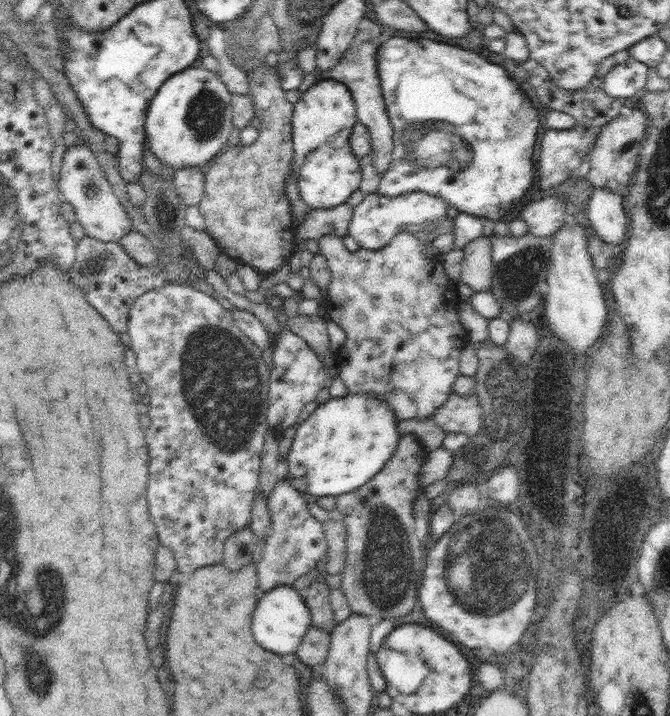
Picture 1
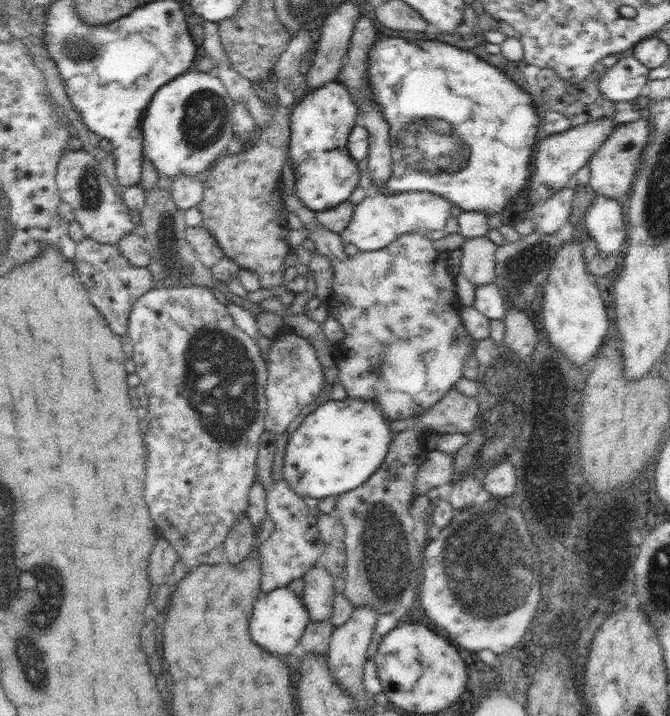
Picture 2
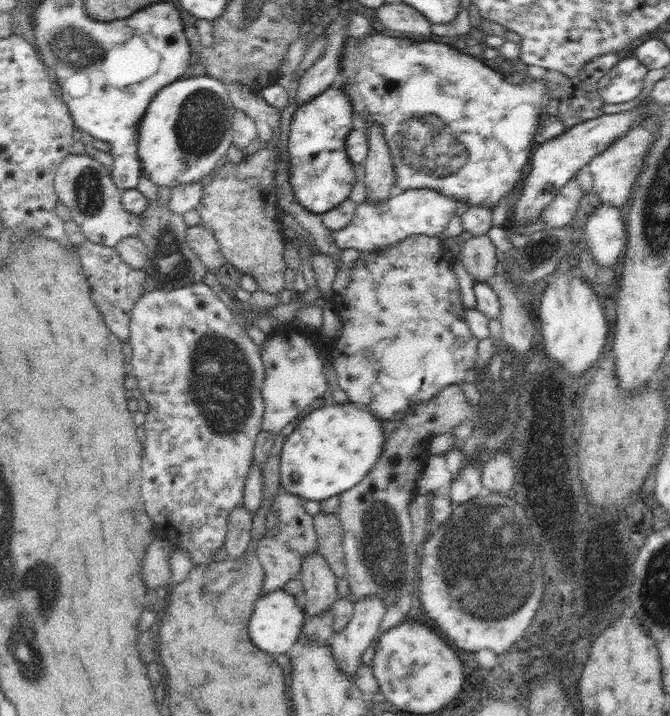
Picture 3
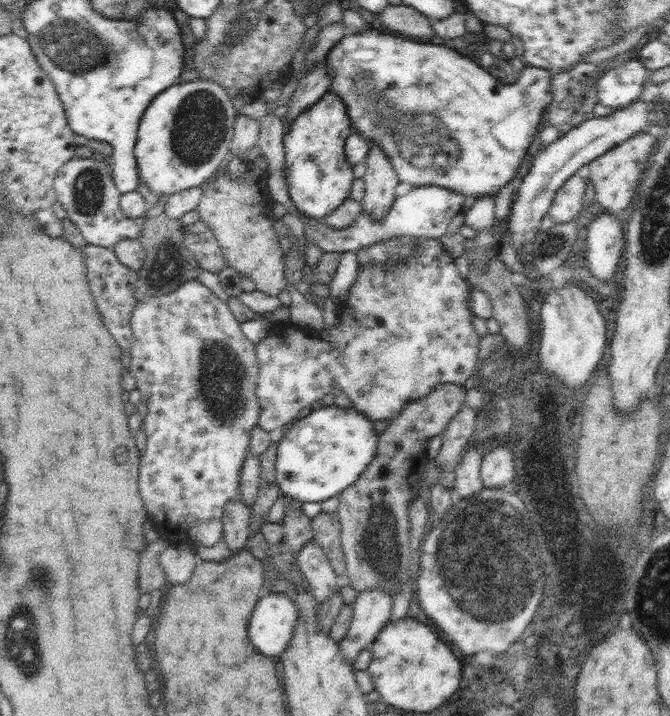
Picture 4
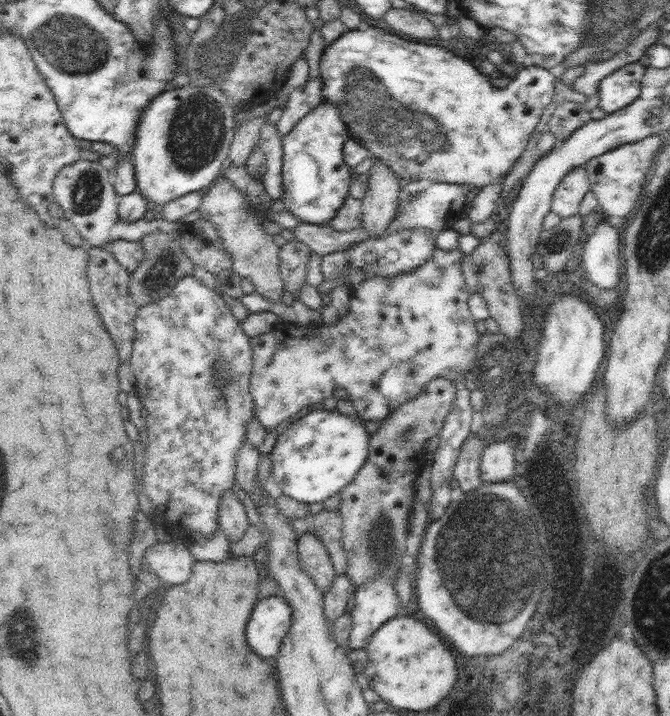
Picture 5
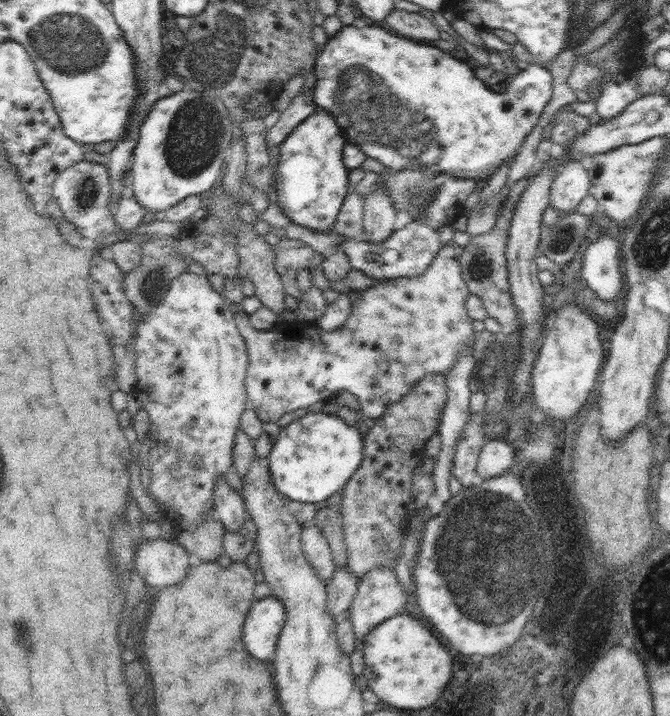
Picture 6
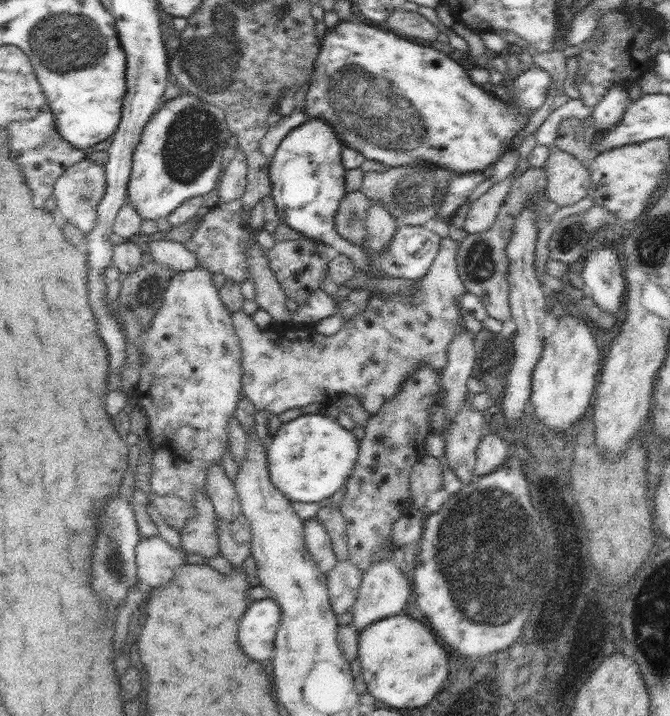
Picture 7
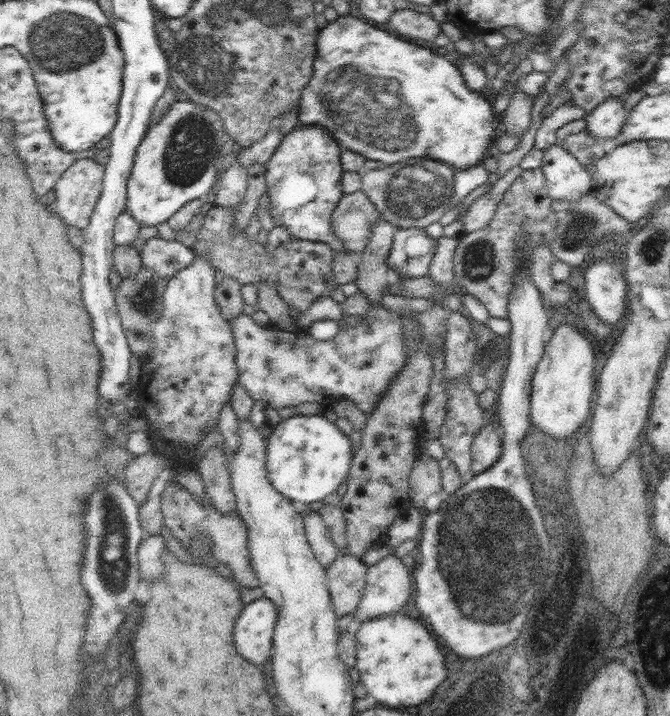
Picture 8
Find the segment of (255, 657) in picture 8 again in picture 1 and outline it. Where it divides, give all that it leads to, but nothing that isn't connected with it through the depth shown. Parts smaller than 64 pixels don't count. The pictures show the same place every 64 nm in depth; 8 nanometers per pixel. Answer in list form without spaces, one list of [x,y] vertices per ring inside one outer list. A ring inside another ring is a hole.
[[[282,585],[266,591],[259,598],[252,618],[252,632],[256,642],[276,654],[294,654],[311,626],[310,609],[304,600],[292,585]]]

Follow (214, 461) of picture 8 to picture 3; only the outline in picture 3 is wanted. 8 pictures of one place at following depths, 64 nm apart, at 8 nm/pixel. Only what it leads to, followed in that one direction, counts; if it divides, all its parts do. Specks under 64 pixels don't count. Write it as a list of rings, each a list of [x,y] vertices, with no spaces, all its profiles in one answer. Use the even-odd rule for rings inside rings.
[[[238,507],[230,514],[225,537],[225,548],[229,558],[239,559],[251,542],[253,516],[246,507]]]

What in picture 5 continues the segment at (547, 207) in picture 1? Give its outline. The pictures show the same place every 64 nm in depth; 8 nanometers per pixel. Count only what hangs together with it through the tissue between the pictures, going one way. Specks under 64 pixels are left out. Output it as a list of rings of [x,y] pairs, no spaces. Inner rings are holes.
[[[581,166],[574,168],[556,186],[551,200],[551,211],[558,214],[561,219],[579,214],[582,198],[590,188],[586,169]]]

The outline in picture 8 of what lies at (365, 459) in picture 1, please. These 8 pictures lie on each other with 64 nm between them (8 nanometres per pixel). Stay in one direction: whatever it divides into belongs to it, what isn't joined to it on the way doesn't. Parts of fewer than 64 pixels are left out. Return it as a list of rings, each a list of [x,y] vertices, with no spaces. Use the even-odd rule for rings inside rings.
[[[296,414],[281,420],[267,439],[265,452],[268,476],[274,488],[292,502],[307,504],[322,501],[338,490],[347,479],[355,453],[350,437],[336,423],[318,414]]]

